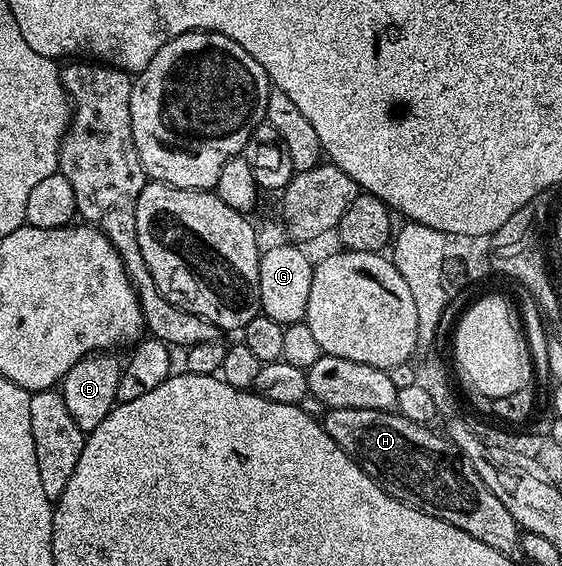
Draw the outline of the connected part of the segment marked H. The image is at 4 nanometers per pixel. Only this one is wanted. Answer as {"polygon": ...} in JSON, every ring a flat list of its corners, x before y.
{"polygon":[[329,408,322,414,321,423,329,438,333,438,333,442,337,442,337,446,341,446,341,450,345,450,345,454,349,454,349,458,353,458,353,462,357,462,357,466,361,466,361,470,365,470,365,474,369,474,369,478,373,478,373,482,377,482,393,498,412,504,425,514,441,518,465,530,465,534,473,534,477,542,487,540,487,524,491,524,491,520,514,520,513,514,501,506,497,494,481,482,471,463,453,447,446,435,439,433,438,436,434,427,409,422,409,418,396,411]]}

